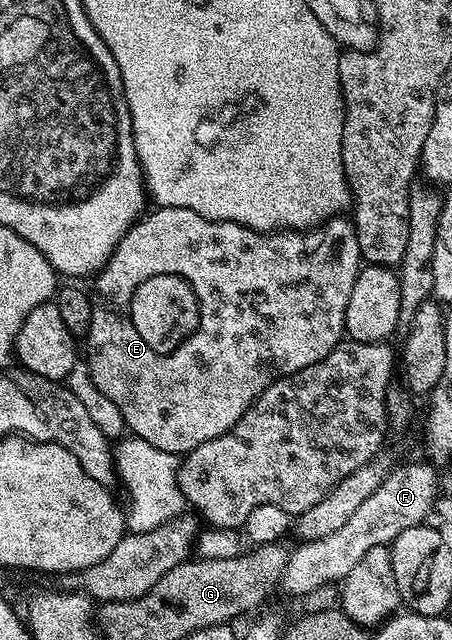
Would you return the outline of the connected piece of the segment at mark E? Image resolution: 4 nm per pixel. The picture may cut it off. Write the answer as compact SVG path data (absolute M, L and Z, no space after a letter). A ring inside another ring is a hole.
M161 206L152 211L152 214L144 213L127 231L111 253L110 260L94 279L91 303L93 324L85 339L85 361L93 376L93 384L97 384L97 388L101 388L101 392L105 392L105 396L117 404L127 430L134 437L153 444L153 448L161 448L161 452L185 456L193 448L229 432L233 424L241 420L247 411L243 407L243 372L251 372L255 368L255 374L259 372L259 376L263 372L269 376L269 370L288 370L292 374L301 368L309 368L309 364L317 364L317 360L325 360L325 356L329 356L329 352L333 352L333 348L344 341L345 308L349 308L349 295L353 293L353 284L361 269L359 238L355 235L354 221L347 216L331 218L321 228L264 232L232 222L215 222L189 208ZM257 288L263 288L263 306L253 304L251 300L253 294L257 294Z

